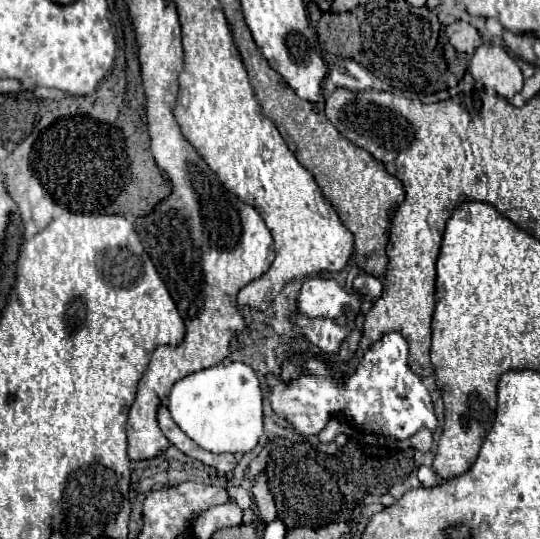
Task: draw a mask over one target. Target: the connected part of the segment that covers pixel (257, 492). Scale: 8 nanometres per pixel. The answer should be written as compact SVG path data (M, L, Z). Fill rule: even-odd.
M262 469L258 473L258 477L254 479L254 487L252 487L252 495L256 499L256 505L260 509L260 517L264 523L268 521L274 521L276 519L276 507L274 507L274 499L272 499L272 493L268 489L268 477L266 477L266 471Z

